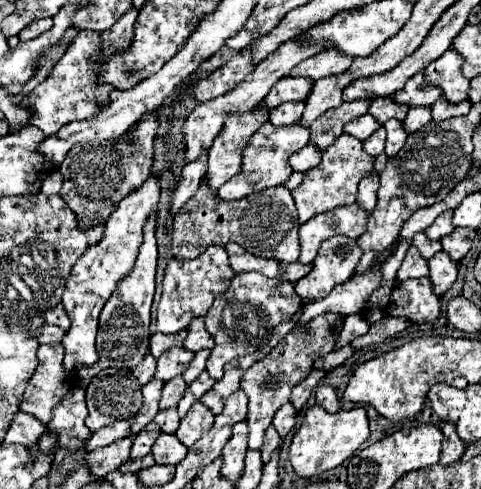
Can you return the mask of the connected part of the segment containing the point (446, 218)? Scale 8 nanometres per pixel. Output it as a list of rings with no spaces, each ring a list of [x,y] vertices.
[[[444,211],[428,229],[424,229],[424,233],[432,239],[432,241],[440,241],[442,237],[446,237],[448,233],[452,233],[452,211]]]

